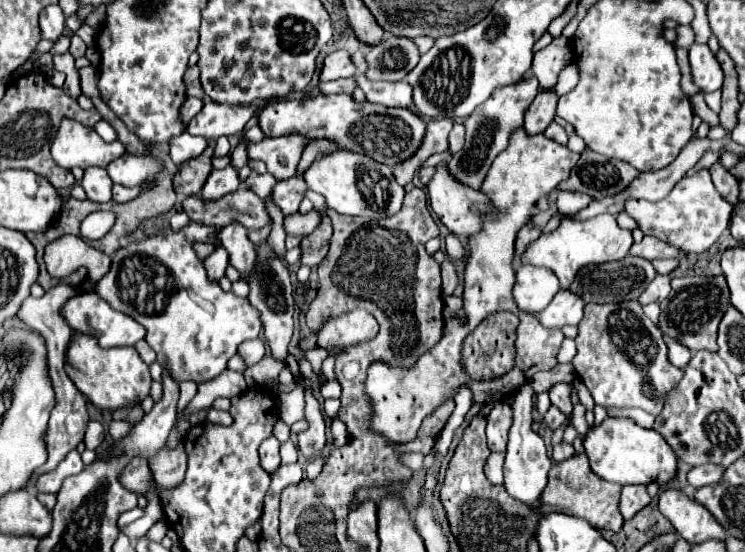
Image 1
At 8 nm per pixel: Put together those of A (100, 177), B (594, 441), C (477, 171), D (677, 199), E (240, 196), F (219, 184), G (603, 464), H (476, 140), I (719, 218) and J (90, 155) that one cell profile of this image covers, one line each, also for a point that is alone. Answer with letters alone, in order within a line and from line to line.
A
B G
C H
D I
E
F
J

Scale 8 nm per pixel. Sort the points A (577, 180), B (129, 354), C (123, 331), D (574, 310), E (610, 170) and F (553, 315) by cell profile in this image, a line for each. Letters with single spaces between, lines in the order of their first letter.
A E
B
C
D F

